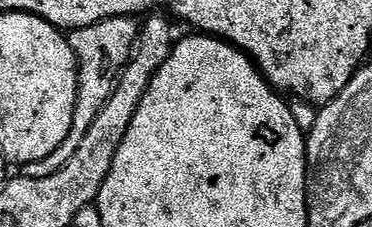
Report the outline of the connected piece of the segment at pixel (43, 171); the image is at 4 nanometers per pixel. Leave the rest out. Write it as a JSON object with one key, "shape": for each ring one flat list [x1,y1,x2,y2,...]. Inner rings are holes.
{"shape":[[134,17,106,18,92,26,70,31,71,47,79,61,79,95,73,112,73,128,65,144,61,144,57,152,45,156,45,160,33,160,33,164,25,164,21,168,22,177,48,178,70,160,73,152,77,152,77,148,81,148,81,140,85,140,85,132,89,132,89,124,97,120,97,114,109,100,111,89,114,88,119,77,119,71,131,59,131,51,135,49,135,40,138,36,139,26]]}

